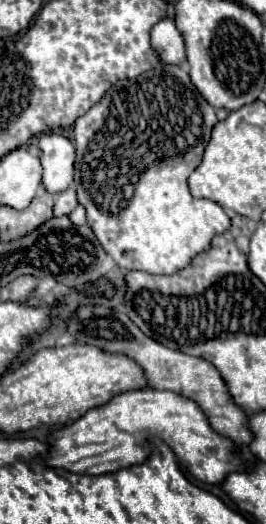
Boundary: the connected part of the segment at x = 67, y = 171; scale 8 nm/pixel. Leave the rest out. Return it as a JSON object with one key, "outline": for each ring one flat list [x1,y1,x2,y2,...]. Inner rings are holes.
{"outline":[[43,133,37,141,43,165,43,185,49,193,61,193,73,183,75,147,61,133]]}

